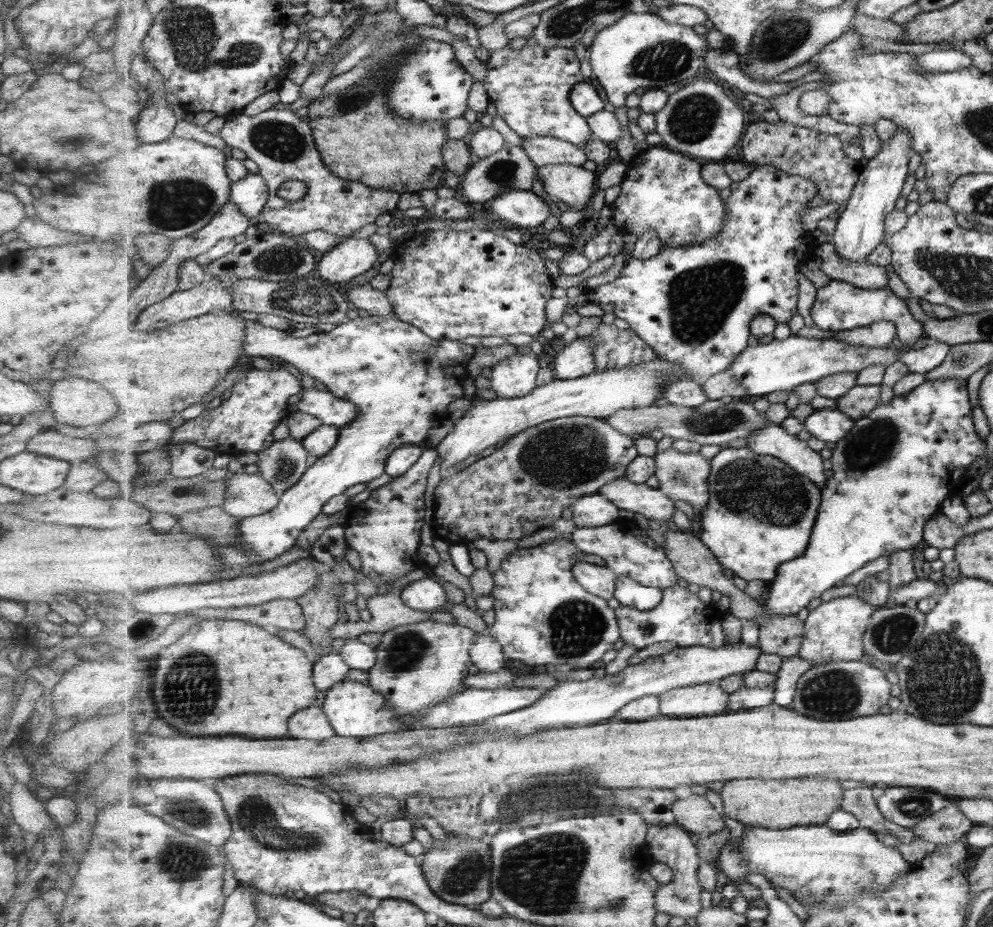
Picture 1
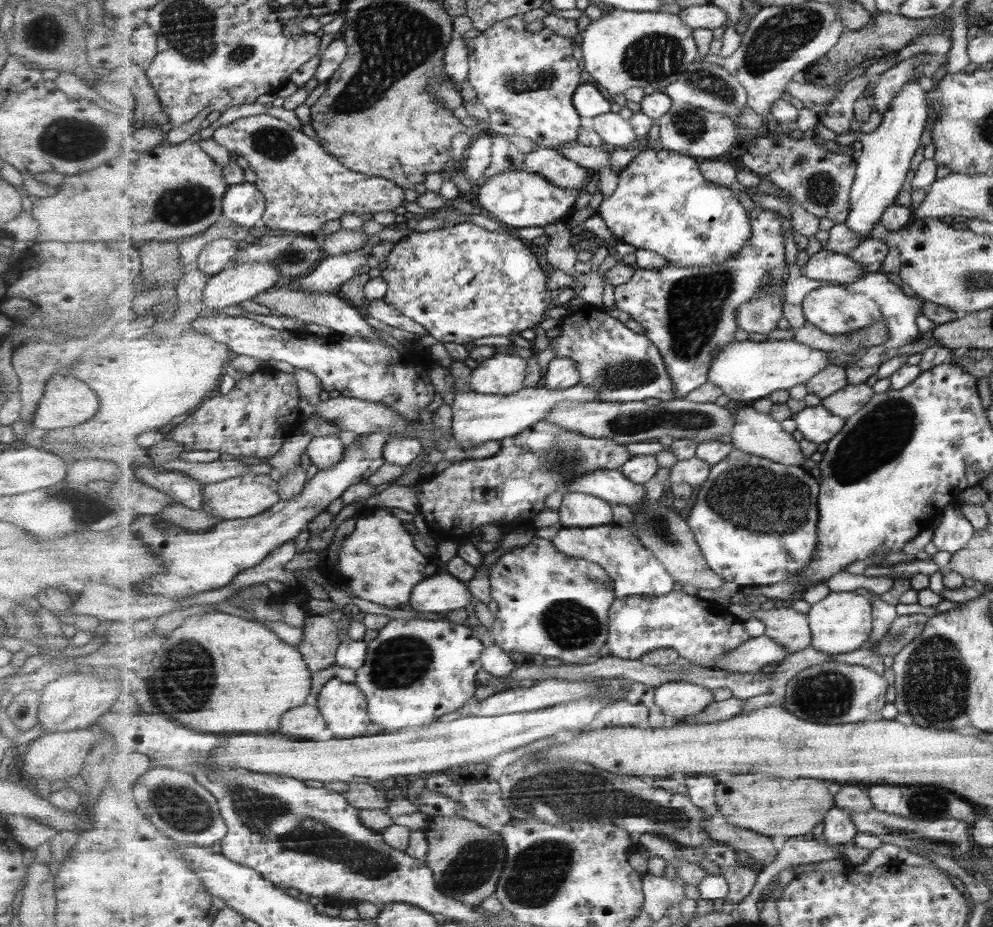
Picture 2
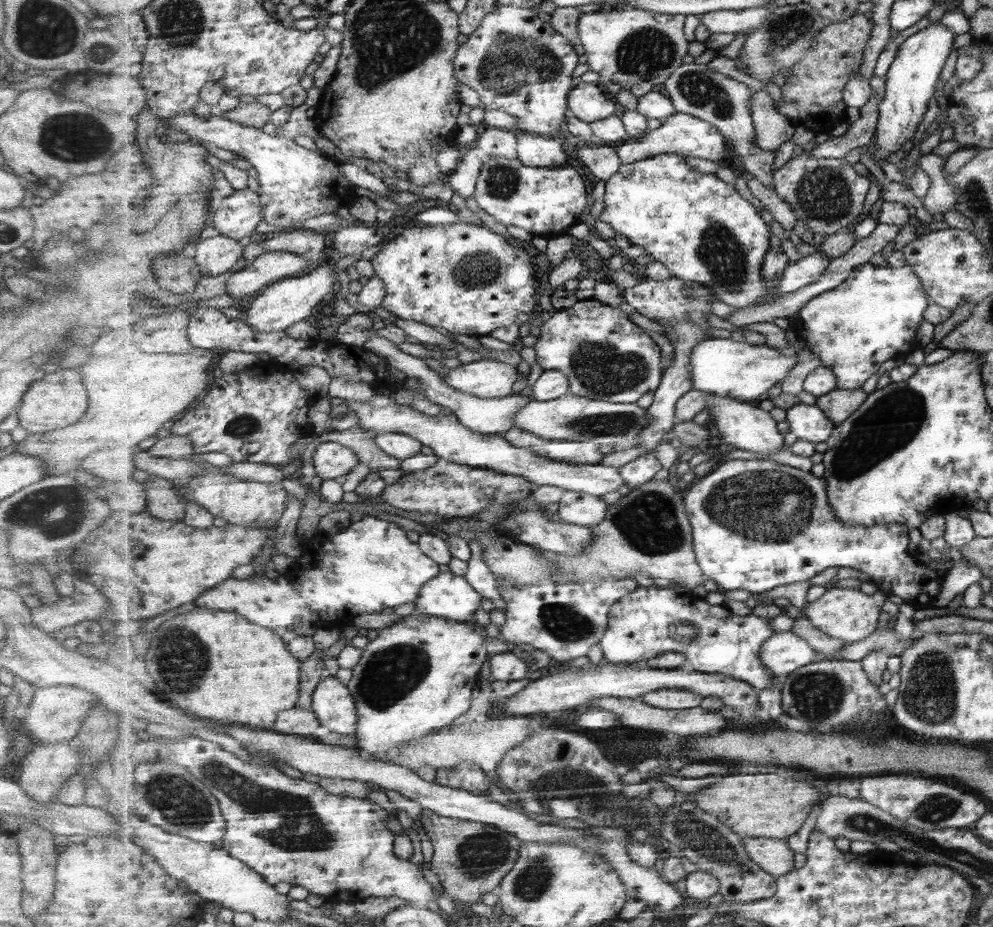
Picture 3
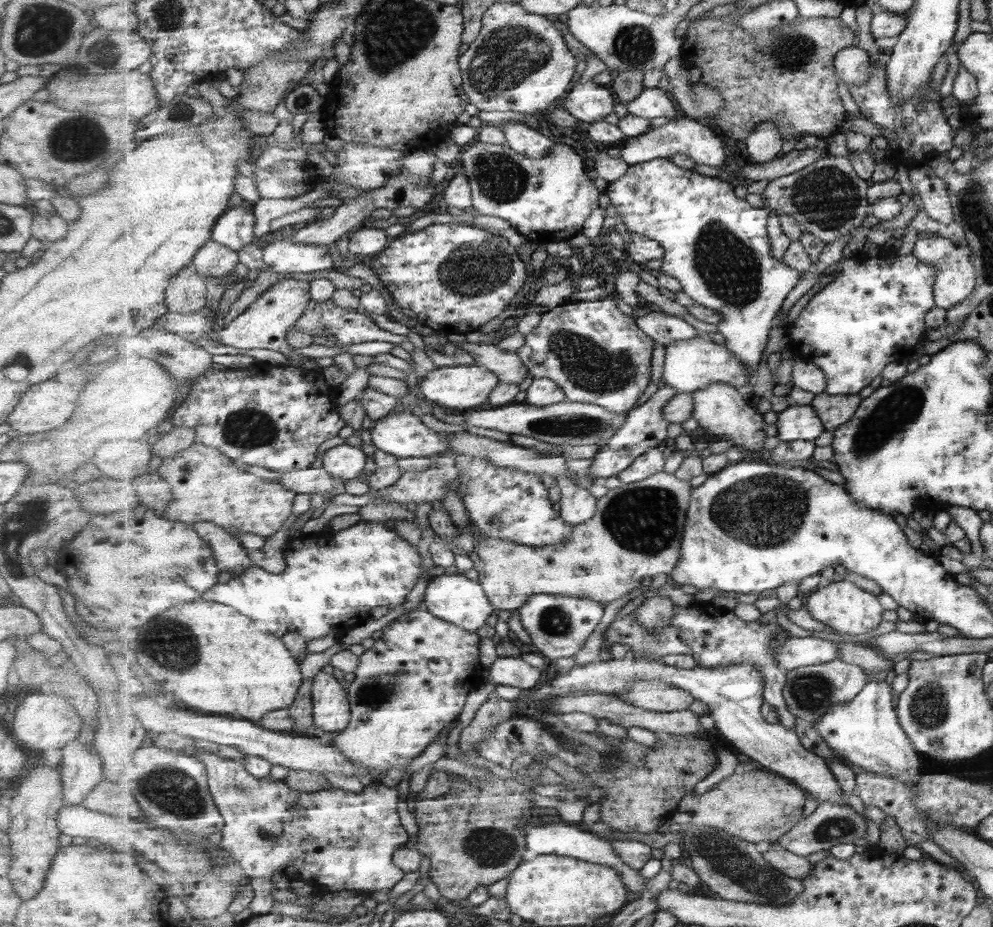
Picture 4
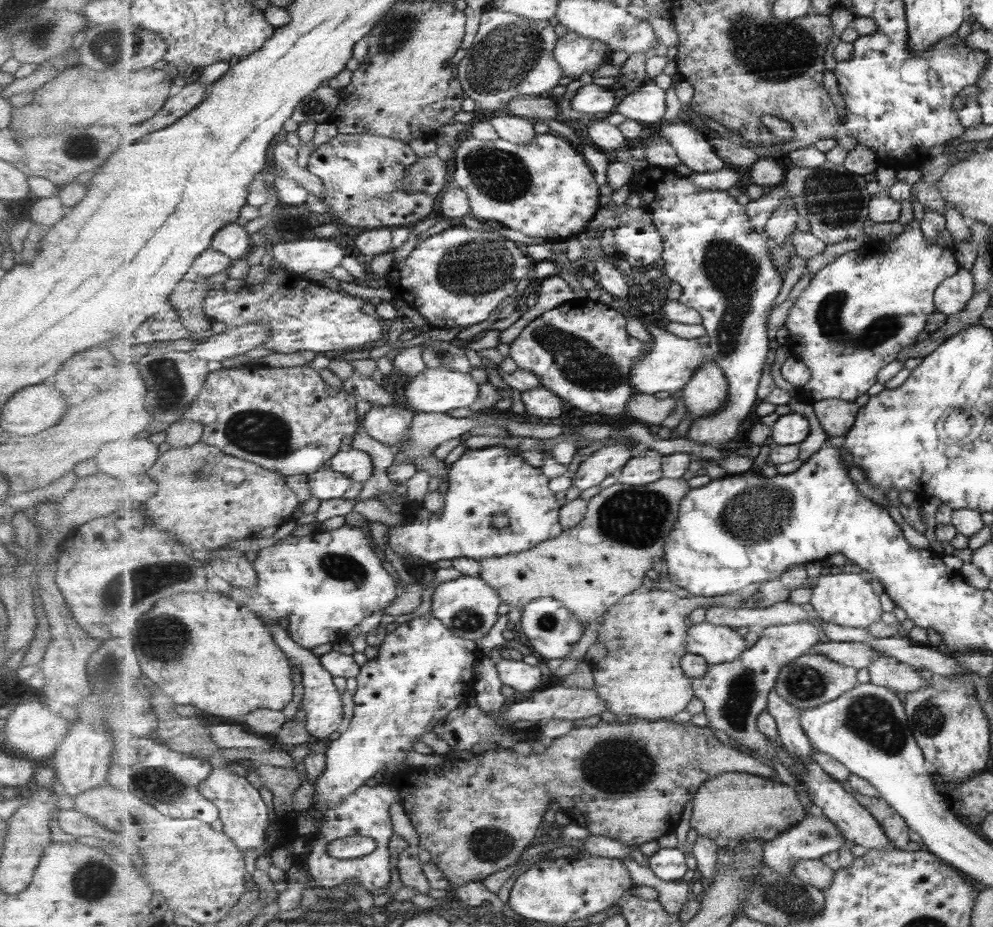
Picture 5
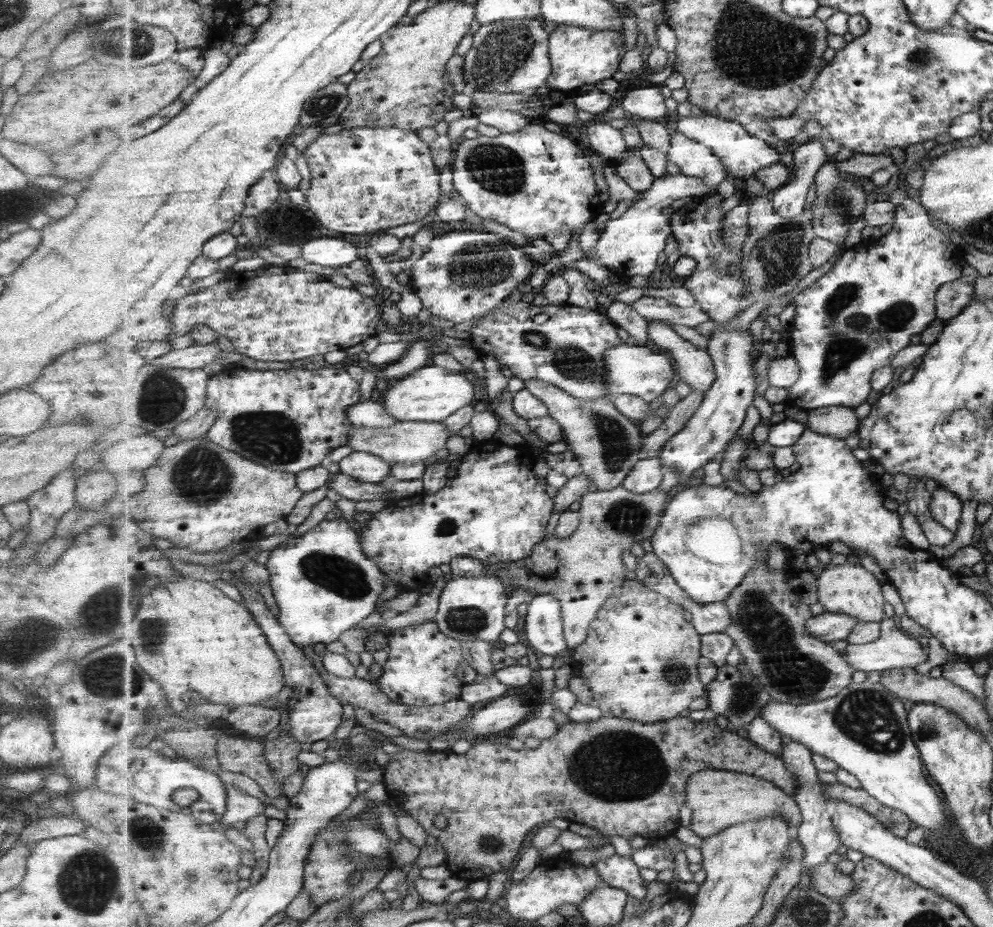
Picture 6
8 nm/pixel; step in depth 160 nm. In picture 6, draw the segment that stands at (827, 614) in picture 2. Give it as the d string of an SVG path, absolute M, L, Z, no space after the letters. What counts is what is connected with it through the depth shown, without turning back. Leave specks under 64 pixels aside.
M843 563L841 565L829 564L818 572L818 595L819 603L826 612L833 614L845 614L858 618L859 622L881 622L886 619L883 606L883 590L881 582L875 576L857 564Z

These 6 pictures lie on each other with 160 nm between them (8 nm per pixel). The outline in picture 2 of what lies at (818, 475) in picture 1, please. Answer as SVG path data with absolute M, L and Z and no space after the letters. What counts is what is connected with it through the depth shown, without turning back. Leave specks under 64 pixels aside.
M750 405L737 411L735 427L733 427L730 436L735 448L742 452L767 458L773 462L782 463L784 466L802 467L807 460L807 456L803 454L802 446L789 432L783 430L779 420L775 420L769 413L759 413L757 410L753 410Z

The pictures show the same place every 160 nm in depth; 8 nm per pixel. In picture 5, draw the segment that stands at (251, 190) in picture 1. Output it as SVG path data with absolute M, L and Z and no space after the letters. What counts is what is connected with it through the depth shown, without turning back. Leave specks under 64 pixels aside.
M231 223L215 235L212 248L237 260L245 258L251 252L253 243L246 228Z

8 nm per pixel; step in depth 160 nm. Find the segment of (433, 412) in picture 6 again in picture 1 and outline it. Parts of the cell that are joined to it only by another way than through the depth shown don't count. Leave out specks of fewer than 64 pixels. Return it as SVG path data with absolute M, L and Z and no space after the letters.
M518 354L499 361L491 368L491 389L502 398L523 398L531 394L538 387L539 357Z

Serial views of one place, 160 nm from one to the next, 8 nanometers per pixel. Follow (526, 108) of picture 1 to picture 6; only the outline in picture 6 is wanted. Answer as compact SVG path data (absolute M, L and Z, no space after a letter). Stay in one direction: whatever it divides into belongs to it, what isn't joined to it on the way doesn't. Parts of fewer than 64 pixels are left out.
M522 18L483 25L474 34L474 43L465 60L465 82L487 92L532 93L547 84L553 67L550 60L550 34L543 21Z

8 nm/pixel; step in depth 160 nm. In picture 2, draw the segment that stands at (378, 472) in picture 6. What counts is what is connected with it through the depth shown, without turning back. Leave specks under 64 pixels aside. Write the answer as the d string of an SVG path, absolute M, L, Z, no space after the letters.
M337 436L315 437L306 450L312 464L321 472L339 464L347 452L346 444Z

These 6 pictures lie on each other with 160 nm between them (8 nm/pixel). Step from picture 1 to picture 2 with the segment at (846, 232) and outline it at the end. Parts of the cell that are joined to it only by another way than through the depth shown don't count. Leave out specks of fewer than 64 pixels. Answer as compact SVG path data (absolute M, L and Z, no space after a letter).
M920 74L918 78L908 82L890 103L877 129L869 134L854 130L854 133L836 136L836 141L841 146L850 146L853 141L863 144L860 156L856 159L858 170L850 194L851 212L845 222L851 230L859 234L861 242L868 238L865 234L870 234L882 222L886 210L897 204L897 196L901 194L907 174L911 170L911 160L921 148L921 137L925 134L930 117L930 102L926 97L928 82L926 74Z

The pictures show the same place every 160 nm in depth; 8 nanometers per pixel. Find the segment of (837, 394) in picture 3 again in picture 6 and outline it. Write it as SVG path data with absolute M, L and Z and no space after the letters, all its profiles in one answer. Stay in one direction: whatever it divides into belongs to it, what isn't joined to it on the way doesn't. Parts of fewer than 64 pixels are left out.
M829 406L807 413L807 429L833 438L850 438L861 426L855 410L845 406Z

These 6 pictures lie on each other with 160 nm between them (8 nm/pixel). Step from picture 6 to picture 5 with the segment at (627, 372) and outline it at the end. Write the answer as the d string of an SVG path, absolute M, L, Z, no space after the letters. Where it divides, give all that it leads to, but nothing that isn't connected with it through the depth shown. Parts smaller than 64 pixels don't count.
M649 324L647 330L654 337L653 344L641 358L636 358L631 371L631 384L635 393L657 394L657 392L683 391L690 384L697 369L711 357L714 359L710 348L701 344L699 340L679 338L667 329L660 328L657 324Z

